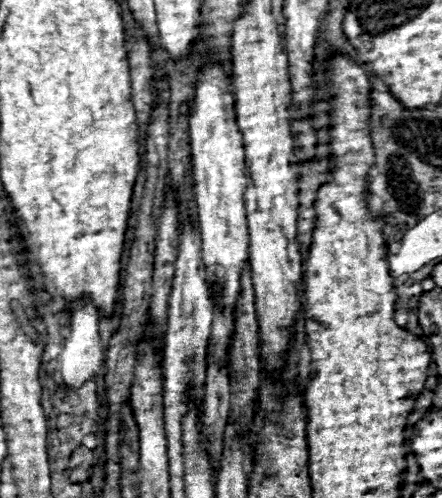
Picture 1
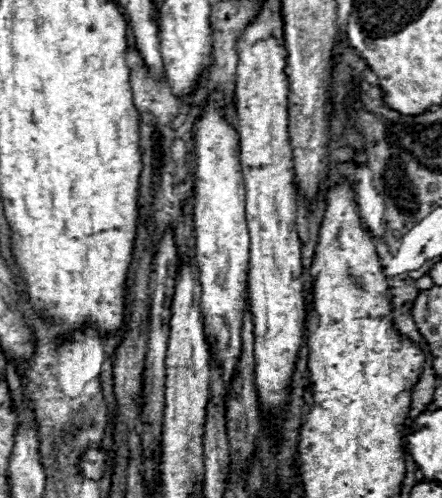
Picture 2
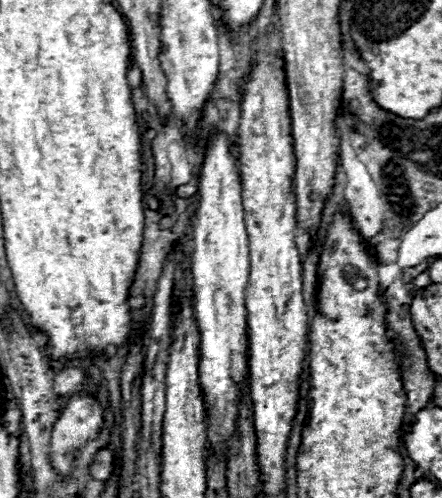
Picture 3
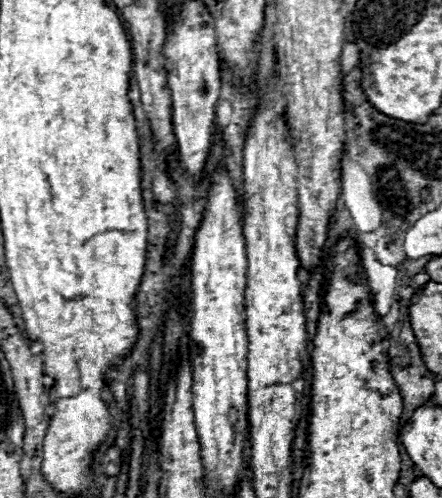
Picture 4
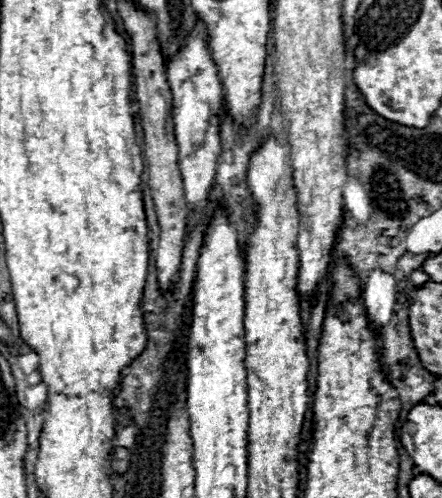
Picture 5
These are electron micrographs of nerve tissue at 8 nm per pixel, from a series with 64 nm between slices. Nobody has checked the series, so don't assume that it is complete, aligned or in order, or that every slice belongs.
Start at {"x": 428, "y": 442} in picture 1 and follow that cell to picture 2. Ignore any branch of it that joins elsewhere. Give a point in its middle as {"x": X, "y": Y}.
{"x": 441, "y": 443}

